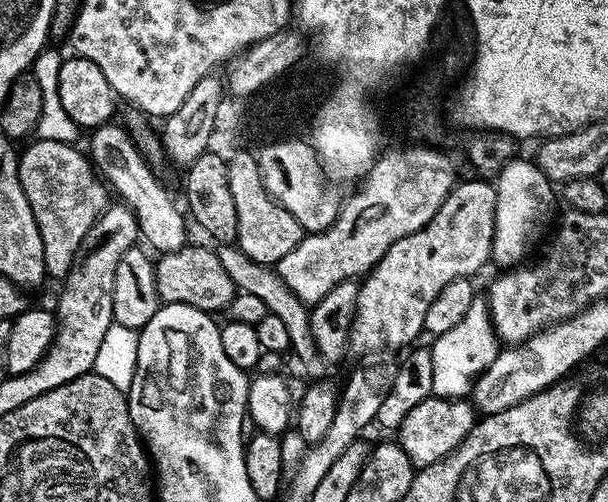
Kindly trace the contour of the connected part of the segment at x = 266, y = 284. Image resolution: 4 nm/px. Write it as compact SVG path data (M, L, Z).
M221 244L216 249L216 254L218 259L222 259L222 267L226 267L226 275L230 275L230 279L236 284L239 292L258 295L258 299L262 299L262 303L268 308L269 313L278 315L278 319L282 319L282 324L286 326L286 332L290 334L291 356L296 356L304 364L305 371L312 376L312 379L323 378L320 376L323 375L324 369L326 370L326 362L320 356L318 347L314 343L314 335L310 329L312 315L309 306L304 305L298 299L298 295L294 295L290 291L290 287L286 287L286 283L282 283L282 279L276 274L273 266L254 263L254 259L250 259L250 255L243 253L235 244Z

